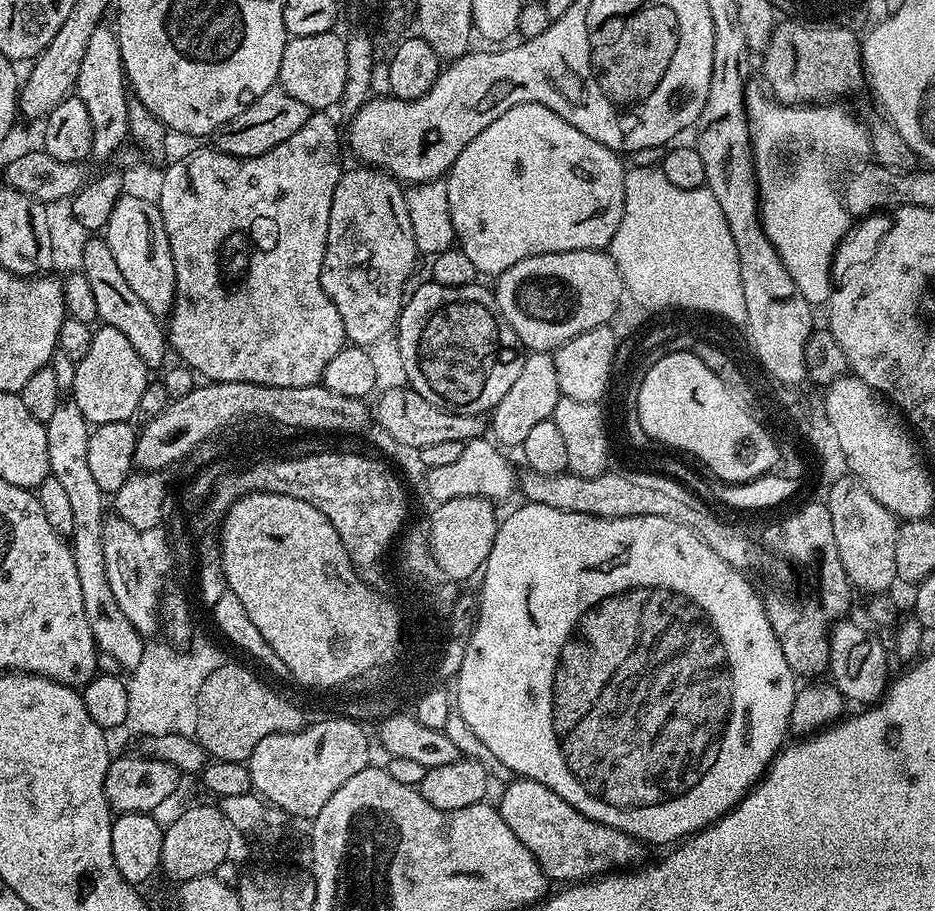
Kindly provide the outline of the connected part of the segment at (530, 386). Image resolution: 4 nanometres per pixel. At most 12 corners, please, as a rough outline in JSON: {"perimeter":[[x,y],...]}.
{"perimeter":[[529,351],[490,413],[491,439],[519,449],[560,397],[553,353]]}

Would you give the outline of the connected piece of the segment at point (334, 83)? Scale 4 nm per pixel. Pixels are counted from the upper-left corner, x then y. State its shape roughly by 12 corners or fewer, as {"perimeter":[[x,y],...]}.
{"perimeter":[[291,37],[279,87],[310,110],[339,105],[345,37]]}

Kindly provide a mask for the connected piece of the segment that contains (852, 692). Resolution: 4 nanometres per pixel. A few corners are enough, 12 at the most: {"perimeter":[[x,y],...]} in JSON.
{"perimeter":[[845,618],[830,628],[830,680],[871,706],[890,683],[889,653]]}

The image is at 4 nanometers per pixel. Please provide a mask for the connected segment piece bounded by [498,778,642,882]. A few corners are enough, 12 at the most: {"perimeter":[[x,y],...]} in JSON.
{"perimeter":[[512,778],[502,822],[549,881],[635,865],[641,841]]}

